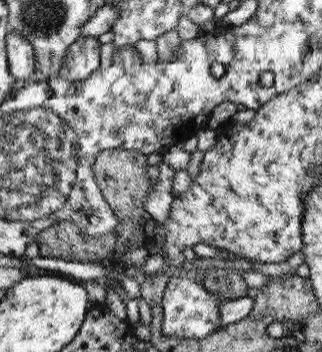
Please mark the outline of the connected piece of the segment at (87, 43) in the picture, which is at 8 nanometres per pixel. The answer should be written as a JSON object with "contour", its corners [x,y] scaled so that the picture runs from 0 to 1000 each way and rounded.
{"contour":[[[245,105],[230,125],[220,125],[208,142],[208,156],[193,168],[193,196],[180,210],[196,224],[211,224],[214,230],[258,230],[276,219],[280,207],[301,202],[307,196],[307,142],[314,122],[304,105]]]}

